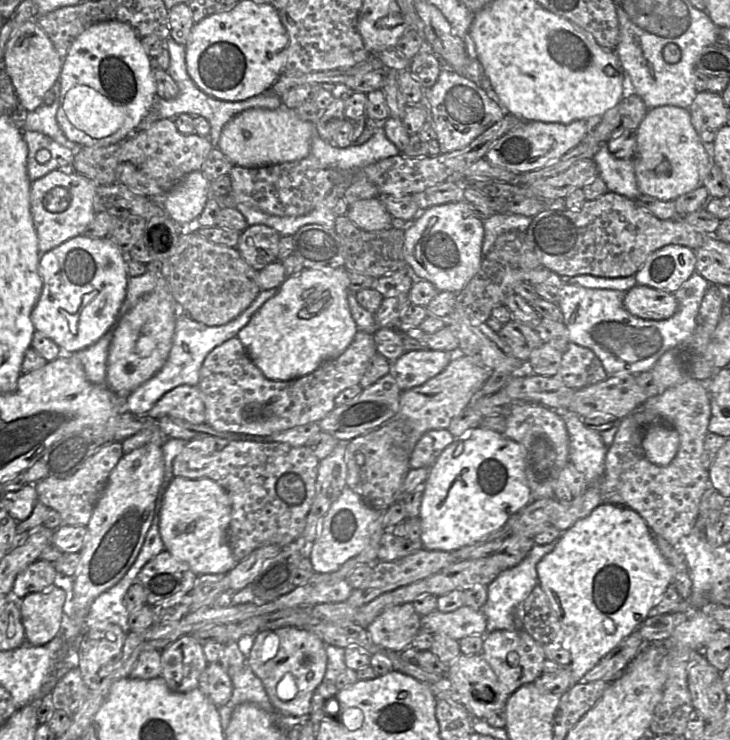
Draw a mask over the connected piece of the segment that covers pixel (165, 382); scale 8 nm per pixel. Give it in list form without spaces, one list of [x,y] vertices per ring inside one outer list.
[[[280,287],[260,291],[250,306],[233,320],[221,326],[209,327],[184,316],[176,317],[173,343],[168,358],[163,367],[149,380],[136,388],[122,401],[122,412],[134,414],[147,414],[156,402],[167,392],[181,386],[197,386],[200,381],[200,370],[206,356],[217,346],[231,338],[235,338],[238,332],[250,321],[252,316],[263,304],[276,295]]]

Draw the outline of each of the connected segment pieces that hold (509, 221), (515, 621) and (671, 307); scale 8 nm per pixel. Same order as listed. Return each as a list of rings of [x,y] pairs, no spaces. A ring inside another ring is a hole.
[[[495,213],[483,220],[484,238],[482,244],[482,260],[501,234],[508,231],[525,232],[533,217],[513,213]]]
[[[557,540],[545,545],[534,544],[527,556],[516,566],[501,571],[491,584],[487,586],[487,601],[481,608],[486,617],[486,632],[495,630],[514,630],[520,627],[520,608],[531,593],[538,585],[538,575],[536,572],[537,563],[549,552],[551,552]]]
[[[636,284],[625,292],[624,308],[633,316],[646,320],[665,320],[677,310],[673,293]]]

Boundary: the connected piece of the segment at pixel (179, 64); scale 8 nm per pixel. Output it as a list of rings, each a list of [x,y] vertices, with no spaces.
[[[168,37],[163,41],[170,56],[170,62],[167,72],[177,83],[180,92],[178,97],[173,100],[165,100],[157,97],[156,95],[155,103],[153,105],[153,111],[158,115],[158,117],[166,119],[174,118],[175,116],[183,113],[189,114],[192,117],[204,117],[210,124],[210,133],[208,135],[208,139],[210,140],[213,148],[217,147],[218,145],[224,125],[239,113],[251,108],[277,109],[282,105],[281,97],[271,91],[266,91],[243,101],[234,102],[223,101],[206,94],[194,83],[187,72],[185,46],[176,43],[171,37]]]

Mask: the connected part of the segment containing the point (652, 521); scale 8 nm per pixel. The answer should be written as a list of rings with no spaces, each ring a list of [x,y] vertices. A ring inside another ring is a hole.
[[[688,377],[681,383],[648,398],[641,406],[619,420],[618,432],[608,448],[602,478],[595,484],[587,485],[585,491],[576,499],[568,503],[561,503],[555,498],[533,499],[522,510],[513,514],[505,523],[511,529],[511,535],[534,538],[535,535],[549,527],[555,527],[565,532],[578,520],[586,517],[593,509],[602,504],[614,504],[635,510],[645,520],[651,532],[676,545],[678,541],[688,535],[697,523],[699,504],[704,492],[710,487],[708,470],[702,464],[703,442],[708,432],[711,414],[709,393],[706,383]],[[658,422],[664,422],[673,427],[679,435],[679,448],[674,459],[667,466],[658,466],[650,462],[642,447],[644,429]]]

